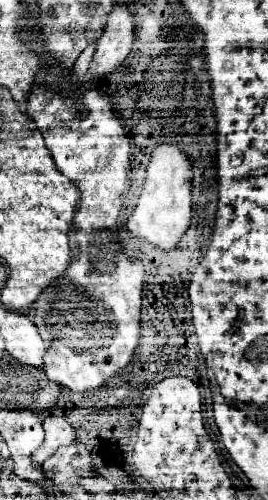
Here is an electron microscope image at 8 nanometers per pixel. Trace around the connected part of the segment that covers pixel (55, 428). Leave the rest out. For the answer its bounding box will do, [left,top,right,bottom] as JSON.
[32,416,76,466]

